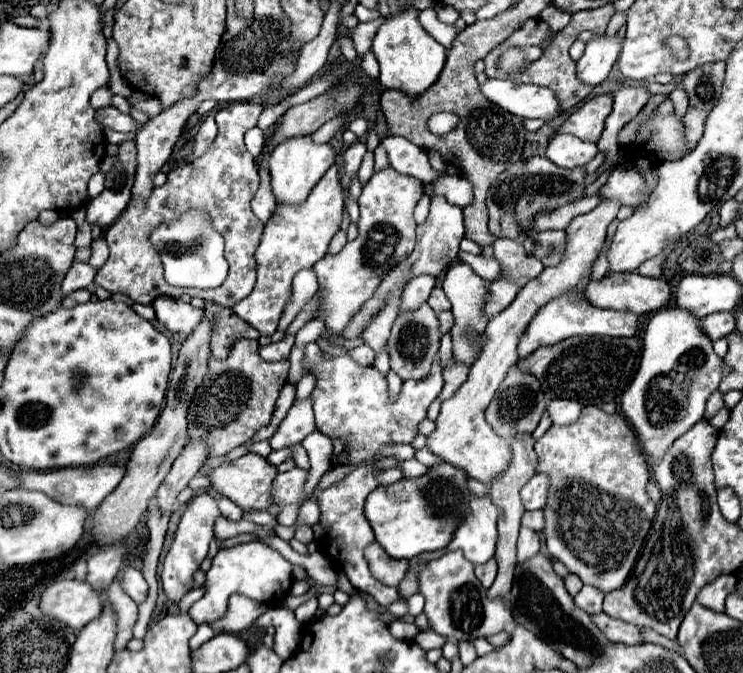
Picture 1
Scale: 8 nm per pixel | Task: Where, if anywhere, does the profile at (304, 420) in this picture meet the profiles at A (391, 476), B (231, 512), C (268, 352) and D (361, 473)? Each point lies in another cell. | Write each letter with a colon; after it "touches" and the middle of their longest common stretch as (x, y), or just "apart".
A: apart
B: apart
C: apart
D: touches (313, 412)

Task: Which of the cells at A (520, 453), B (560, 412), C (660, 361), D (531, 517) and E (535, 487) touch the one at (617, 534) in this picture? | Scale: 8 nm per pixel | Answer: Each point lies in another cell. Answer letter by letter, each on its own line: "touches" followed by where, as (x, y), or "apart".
A: touches (537, 455)
B: touches (569, 424)
C: touches (635, 440)
D: touches (544, 520)
E: touches (549, 487)

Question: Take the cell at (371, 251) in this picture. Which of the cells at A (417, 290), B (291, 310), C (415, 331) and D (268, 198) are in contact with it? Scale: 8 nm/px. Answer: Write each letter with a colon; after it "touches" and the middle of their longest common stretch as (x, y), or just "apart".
A: apart
B: touches (316, 278)
C: apart
D: apart

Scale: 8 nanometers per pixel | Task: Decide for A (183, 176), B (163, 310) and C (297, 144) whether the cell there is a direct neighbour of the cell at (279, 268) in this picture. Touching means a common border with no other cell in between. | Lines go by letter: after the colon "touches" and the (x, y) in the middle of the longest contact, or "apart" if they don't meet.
A: touches (255, 267)
B: apart
C: touches (310, 189)

